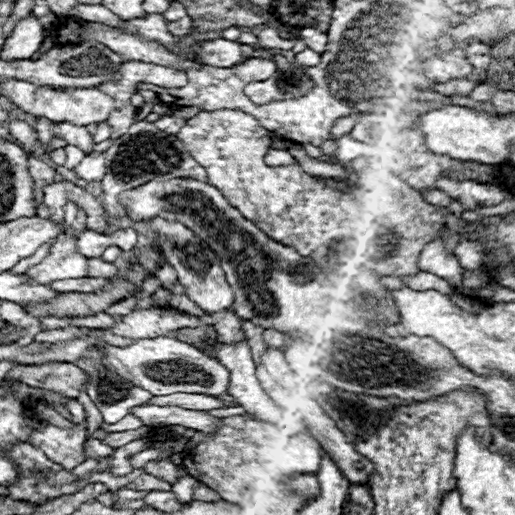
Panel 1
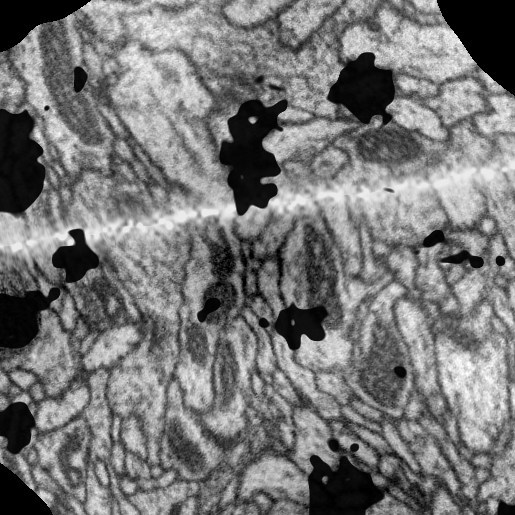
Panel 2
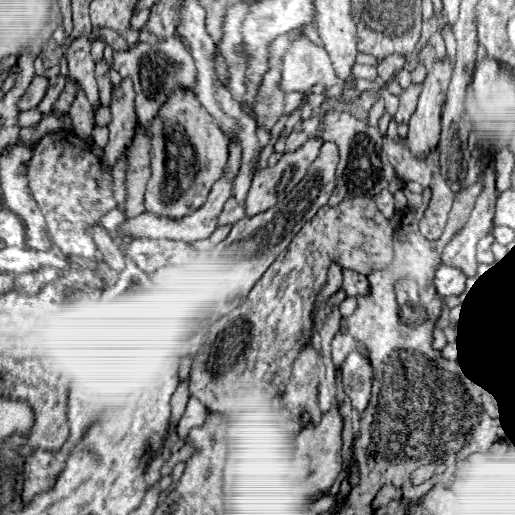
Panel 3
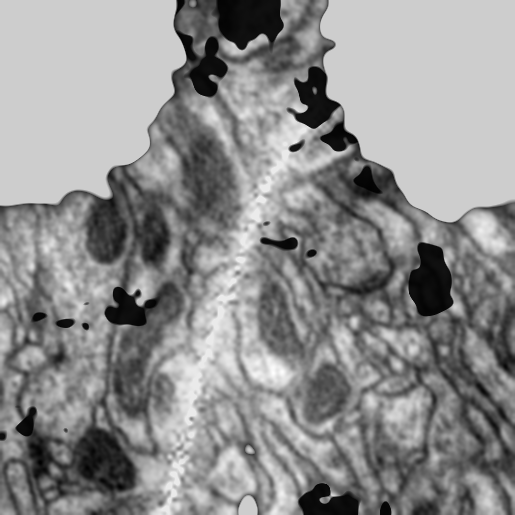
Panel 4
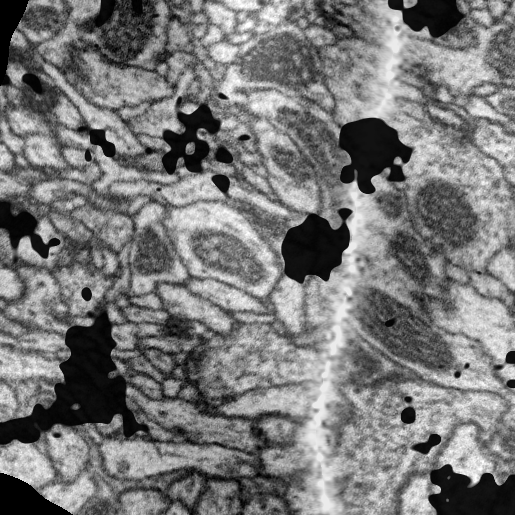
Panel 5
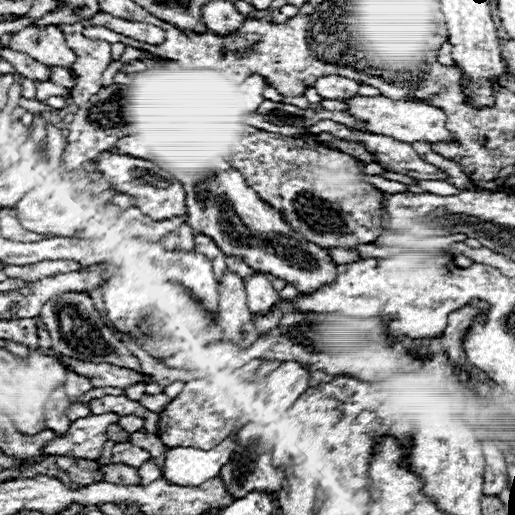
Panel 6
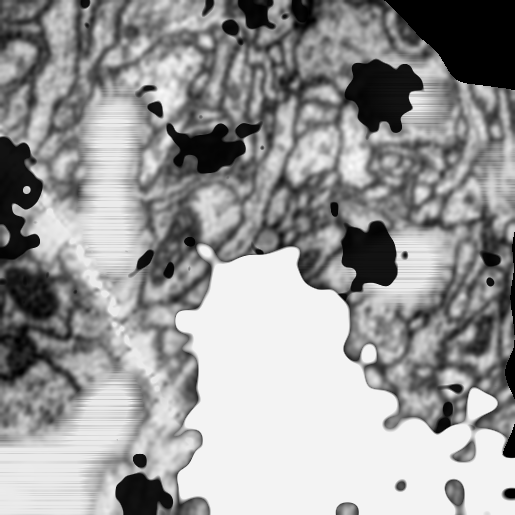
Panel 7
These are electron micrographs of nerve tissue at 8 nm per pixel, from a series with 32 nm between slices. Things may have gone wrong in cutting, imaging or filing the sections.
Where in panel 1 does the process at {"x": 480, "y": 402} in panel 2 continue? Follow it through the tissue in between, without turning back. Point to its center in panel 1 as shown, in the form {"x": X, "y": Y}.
{"x": 65, "y": 447}

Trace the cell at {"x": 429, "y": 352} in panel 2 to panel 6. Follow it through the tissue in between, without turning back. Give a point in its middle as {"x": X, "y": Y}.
{"x": 105, "y": 375}

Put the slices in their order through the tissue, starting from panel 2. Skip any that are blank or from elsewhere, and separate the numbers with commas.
2, 7, 6, 4, 3, 5, 1

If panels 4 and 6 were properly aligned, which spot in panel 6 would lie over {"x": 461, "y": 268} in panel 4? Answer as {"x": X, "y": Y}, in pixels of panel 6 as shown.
{"x": 134, "y": 511}

